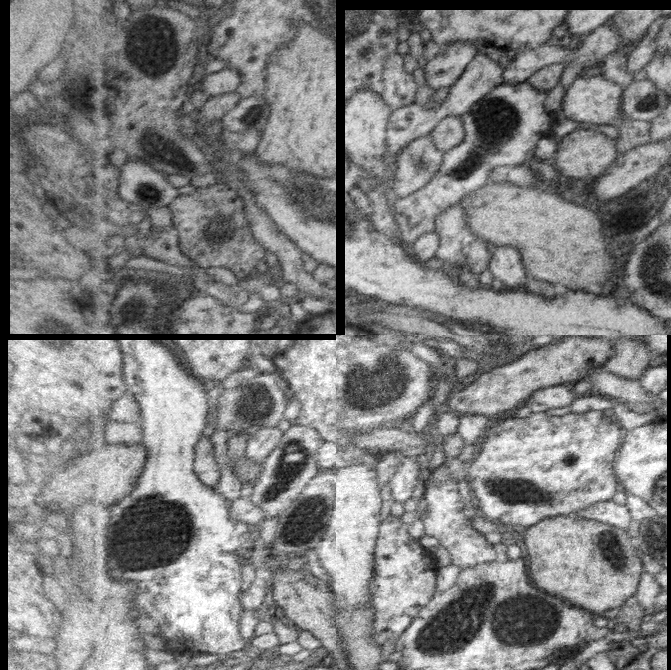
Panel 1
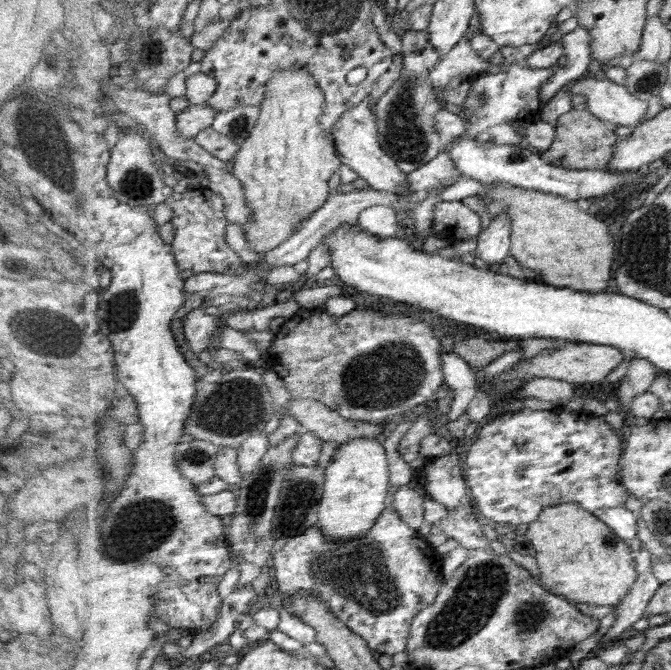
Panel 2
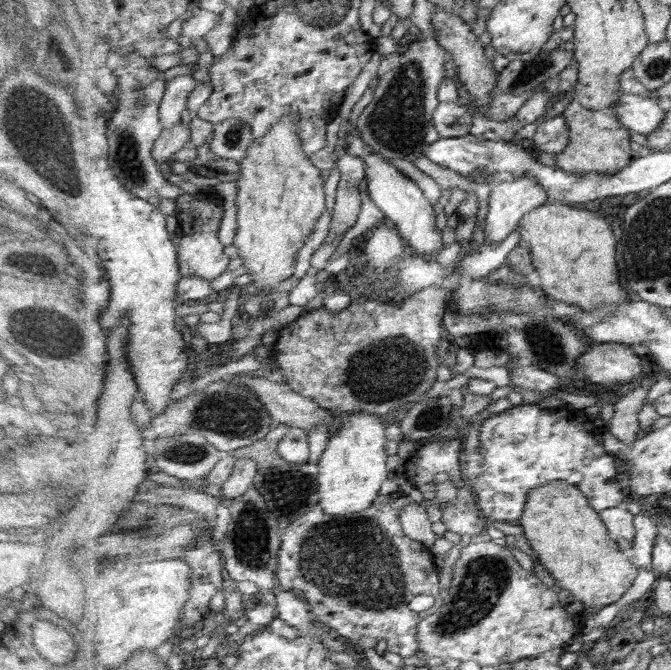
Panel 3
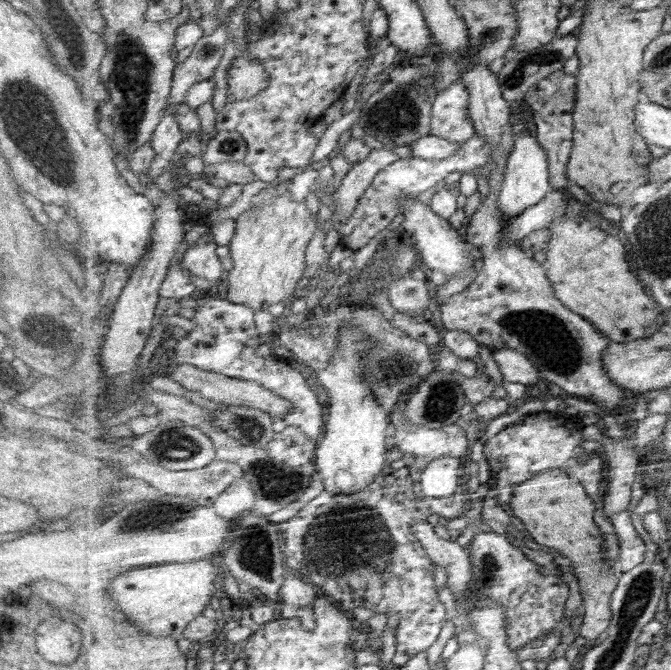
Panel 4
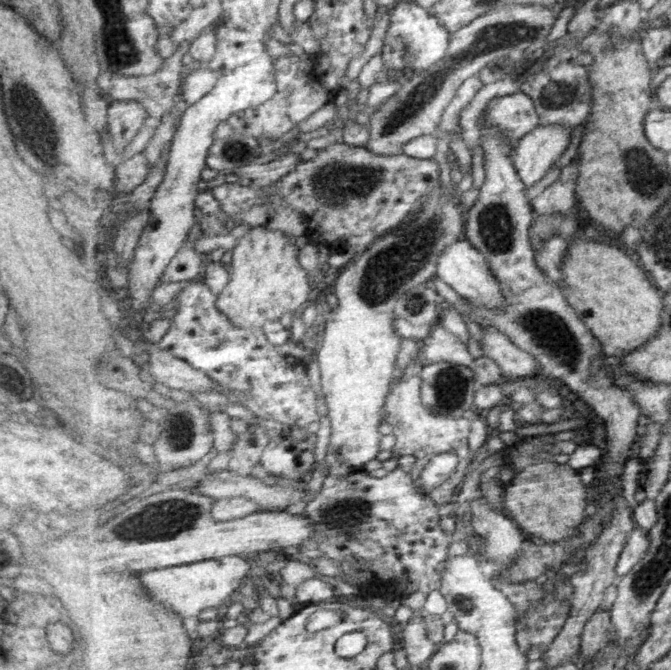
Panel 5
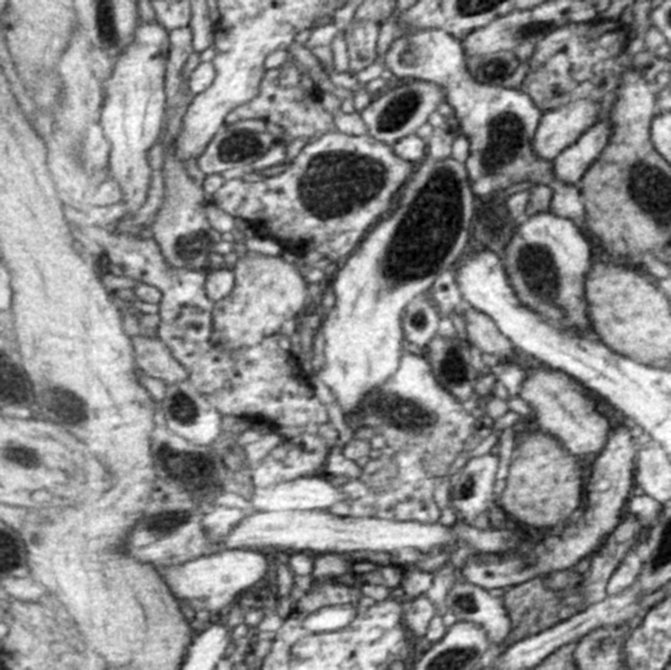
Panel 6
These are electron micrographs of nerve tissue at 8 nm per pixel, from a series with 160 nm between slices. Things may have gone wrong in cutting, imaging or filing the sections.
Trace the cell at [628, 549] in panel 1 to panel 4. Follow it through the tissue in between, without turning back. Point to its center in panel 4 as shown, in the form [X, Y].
[559, 513]

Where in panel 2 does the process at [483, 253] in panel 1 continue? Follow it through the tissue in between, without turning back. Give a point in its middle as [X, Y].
[453, 220]

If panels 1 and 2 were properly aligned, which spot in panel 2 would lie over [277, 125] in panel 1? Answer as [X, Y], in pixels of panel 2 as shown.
[268, 126]

